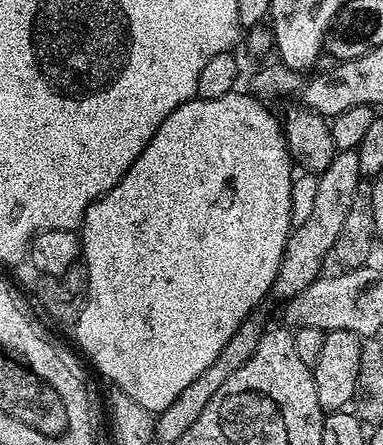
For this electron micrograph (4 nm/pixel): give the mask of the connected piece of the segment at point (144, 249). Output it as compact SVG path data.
M236 91L221 99L192 99L177 107L157 127L153 139L141 155L129 167L129 171L109 192L93 201L83 216L81 226L81 261L87 266L87 296L81 315L76 319L73 332L75 341L83 348L83 353L95 364L95 369L103 377L115 384L118 392L137 399L153 415L158 415L201 375L221 355L221 347L233 339L233 335L252 316L251 313L271 291L277 271L281 267L283 249L287 238L293 232L291 220L291 182L293 180L293 162L287 141L283 138L280 118L274 117L266 109L264 102L250 92Z

